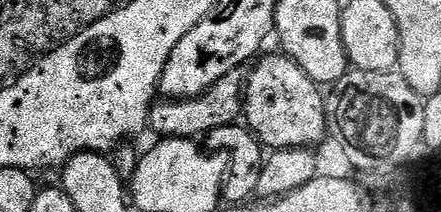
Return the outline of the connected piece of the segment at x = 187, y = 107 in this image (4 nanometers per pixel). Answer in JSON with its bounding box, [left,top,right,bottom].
[148,70,246,139]

